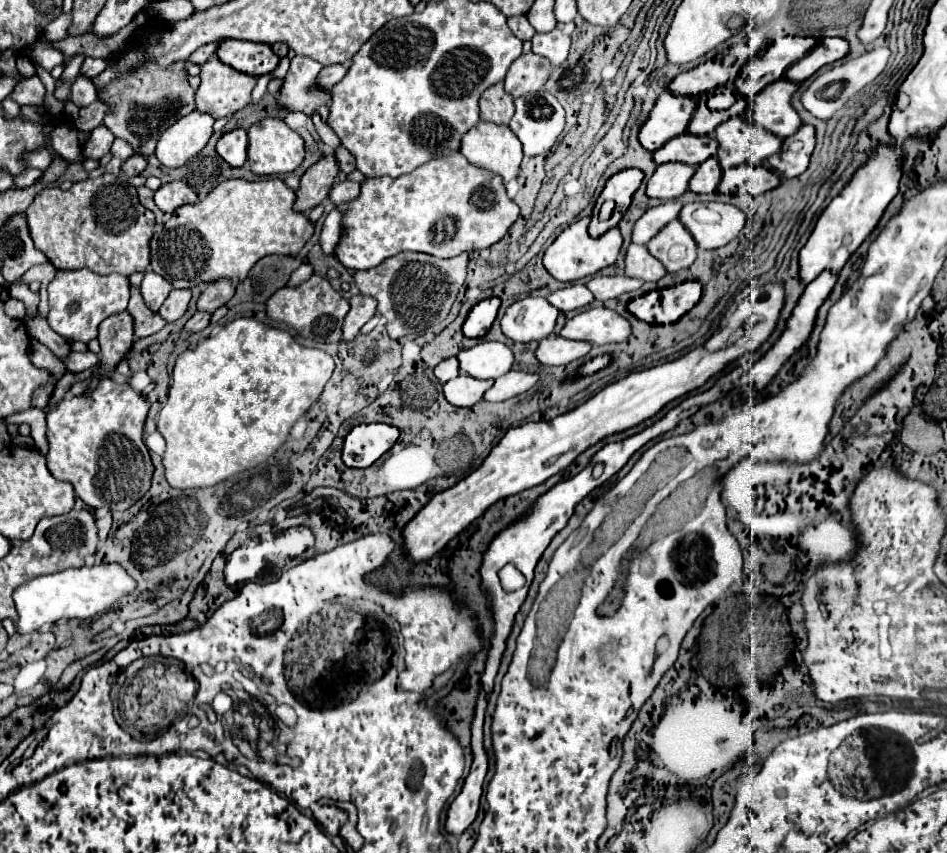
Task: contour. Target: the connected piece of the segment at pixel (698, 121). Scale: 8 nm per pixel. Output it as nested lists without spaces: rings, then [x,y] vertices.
[[[699,97],[699,103],[697,103],[697,109],[695,109],[695,115],[687,127],[689,133],[693,135],[707,135],[707,133],[713,133],[715,127],[723,121],[727,121],[731,117],[731,109],[727,111],[711,111],[707,107],[707,97]]]

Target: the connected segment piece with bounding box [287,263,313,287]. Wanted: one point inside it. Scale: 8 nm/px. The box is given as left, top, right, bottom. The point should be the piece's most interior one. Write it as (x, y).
(305, 271)

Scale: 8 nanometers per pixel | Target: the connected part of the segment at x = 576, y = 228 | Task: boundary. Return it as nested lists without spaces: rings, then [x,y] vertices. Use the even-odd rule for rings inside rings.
[[[583,217],[579,219],[577,223],[569,225],[551,245],[549,249],[545,251],[545,257],[543,257],[543,265],[545,269],[557,279],[557,281],[563,281],[563,283],[571,283],[571,281],[577,281],[577,279],[583,279],[587,275],[593,275],[609,265],[613,265],[617,261],[617,255],[621,251],[621,245],[623,245],[623,237],[621,237],[621,231],[615,227],[615,229],[609,229],[607,233],[603,233],[601,237],[593,239],[589,237],[587,233],[587,227],[591,223],[591,217]]]

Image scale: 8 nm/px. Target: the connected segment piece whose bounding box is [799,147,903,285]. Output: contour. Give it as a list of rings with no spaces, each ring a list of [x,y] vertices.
[[[879,147],[877,153],[871,159],[867,159],[867,163],[853,175],[853,179],[841,191],[841,195],[837,195],[823,209],[809,241],[803,245],[799,253],[799,279],[803,285],[809,285],[823,271],[835,271],[835,275],[839,275],[843,265],[857,251],[857,247],[873,233],[885,207],[897,195],[901,179],[901,157],[903,153],[897,149]]]

